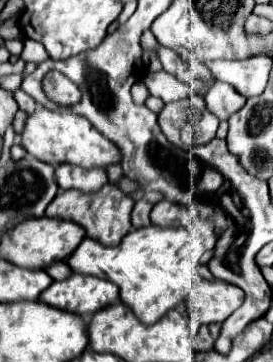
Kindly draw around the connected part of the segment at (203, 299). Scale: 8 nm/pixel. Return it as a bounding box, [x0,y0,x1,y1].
[187,279,243,325]

